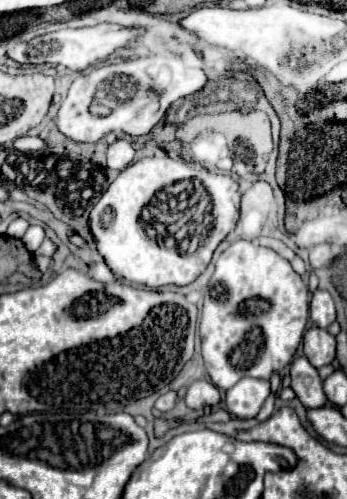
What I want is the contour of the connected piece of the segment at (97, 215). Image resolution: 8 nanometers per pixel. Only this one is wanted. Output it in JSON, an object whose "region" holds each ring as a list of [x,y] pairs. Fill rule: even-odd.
{"region":[[[145,157],[123,169],[119,177],[107,187],[103,197],[91,209],[89,229],[95,239],[97,251],[117,277],[139,283],[147,289],[159,289],[165,285],[183,287],[193,283],[207,269],[217,245],[229,235],[229,231],[235,229],[237,219],[239,219],[239,185],[235,179],[221,173],[211,175],[195,163]],[[185,179],[195,181],[193,197],[189,197],[187,205],[195,203],[193,207],[197,209],[193,209],[193,213],[197,213],[197,219],[193,221],[203,223],[195,225],[193,239],[187,239],[189,245],[181,253],[177,247],[161,245],[157,243],[155,237],[147,235],[145,225],[141,223],[141,211],[157,191]]]}

